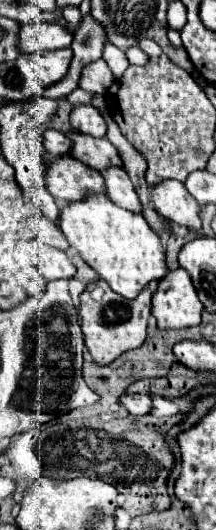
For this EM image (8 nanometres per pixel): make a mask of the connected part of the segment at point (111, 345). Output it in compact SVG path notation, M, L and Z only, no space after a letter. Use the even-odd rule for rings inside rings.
M103 279L93 281L89 289L85 289L81 293L81 307L79 307L81 329L83 329L85 345L93 357L93 361L107 365L107 363L115 361L123 351L135 349L143 343L145 333L147 333L147 321L151 315L151 289L145 287L139 293L139 299L123 299L119 293L111 291L111 287L105 287ZM95 285L105 291L101 303L95 303L89 297L89 289L93 289Z

